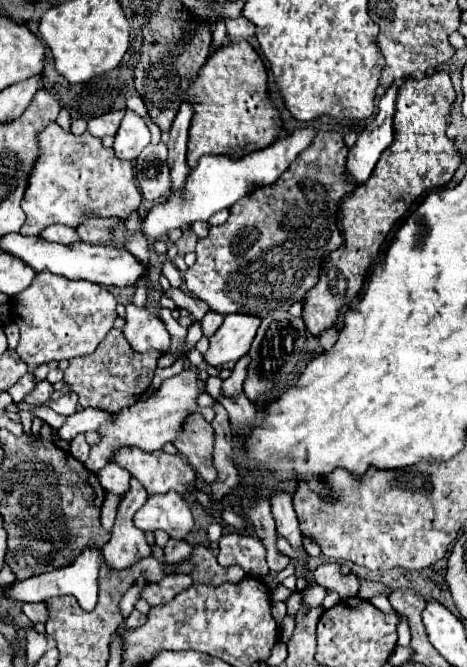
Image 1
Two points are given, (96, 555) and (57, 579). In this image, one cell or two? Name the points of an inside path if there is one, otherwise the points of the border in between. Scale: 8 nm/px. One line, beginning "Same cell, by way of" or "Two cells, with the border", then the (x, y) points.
Same cell, by way of (78, 577)

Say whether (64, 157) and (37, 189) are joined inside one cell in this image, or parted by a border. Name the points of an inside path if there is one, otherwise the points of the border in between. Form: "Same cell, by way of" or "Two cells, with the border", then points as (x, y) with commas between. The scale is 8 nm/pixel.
Same cell, by way of (44, 169)

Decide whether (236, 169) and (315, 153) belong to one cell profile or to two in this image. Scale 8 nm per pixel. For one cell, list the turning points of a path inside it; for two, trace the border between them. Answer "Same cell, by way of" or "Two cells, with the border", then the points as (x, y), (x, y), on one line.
Two cells, with the border (276, 181), (288, 169), (288, 166), (290, 166), (290, 164), (298, 157), (298, 154), (301, 154), (312, 143), (313, 137), (317, 134)

